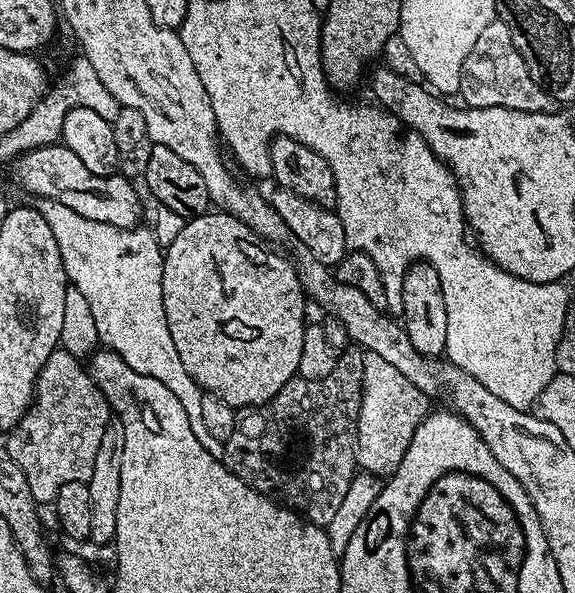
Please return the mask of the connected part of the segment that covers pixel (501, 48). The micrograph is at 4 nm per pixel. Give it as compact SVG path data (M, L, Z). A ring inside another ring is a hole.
M495 18L476 38L472 54L464 58L464 74L460 74L460 100L468 108L504 106L508 110L525 112L557 112L559 101L553 100L532 78L516 42L512 42L512 30L503 20Z

